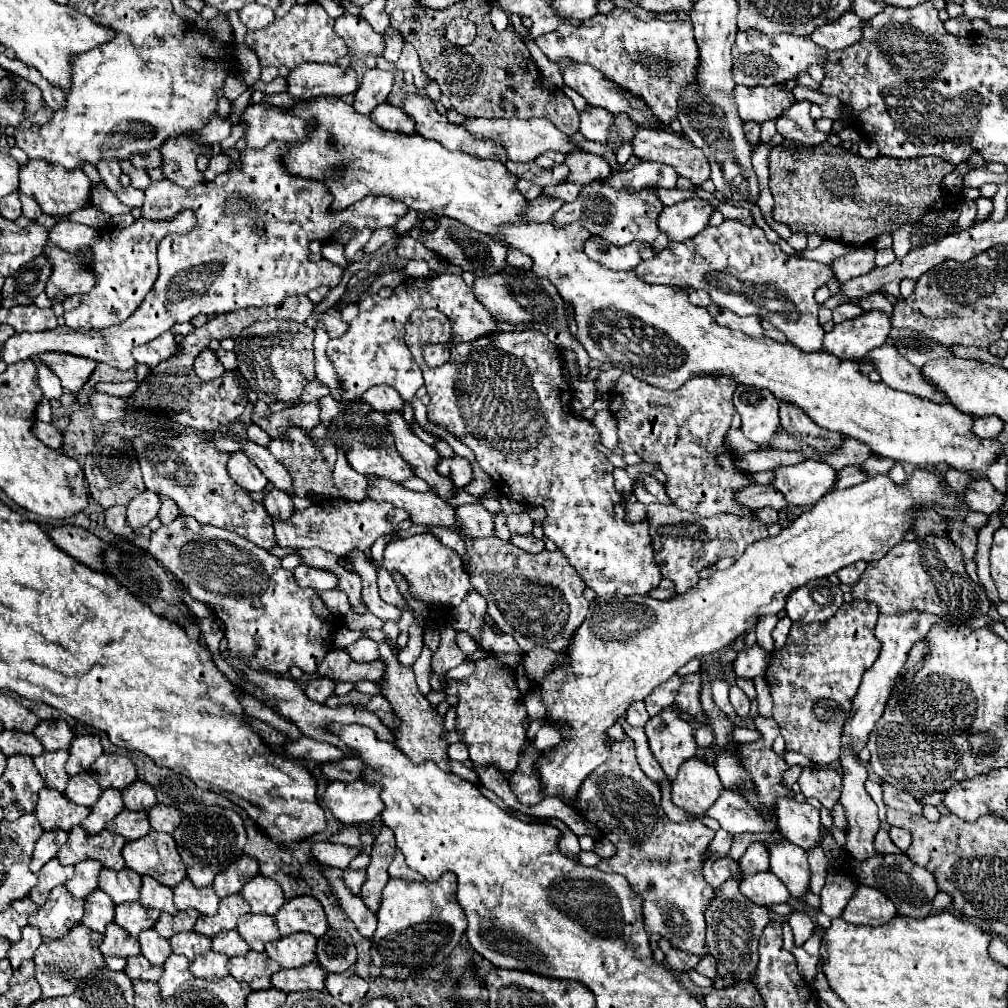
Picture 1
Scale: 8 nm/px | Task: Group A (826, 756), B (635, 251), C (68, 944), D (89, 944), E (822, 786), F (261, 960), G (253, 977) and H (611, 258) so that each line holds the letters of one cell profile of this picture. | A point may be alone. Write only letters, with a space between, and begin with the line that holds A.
A
B H
C D
E
F G

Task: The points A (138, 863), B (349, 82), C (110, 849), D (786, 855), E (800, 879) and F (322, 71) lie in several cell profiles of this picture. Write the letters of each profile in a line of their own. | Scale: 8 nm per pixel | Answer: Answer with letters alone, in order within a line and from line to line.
A
B F
C
D E

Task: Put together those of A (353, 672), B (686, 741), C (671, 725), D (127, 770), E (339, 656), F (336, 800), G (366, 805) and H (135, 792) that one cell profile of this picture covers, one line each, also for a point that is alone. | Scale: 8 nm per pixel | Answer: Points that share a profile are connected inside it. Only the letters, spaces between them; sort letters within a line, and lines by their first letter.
A E
B C
D
F G
H

